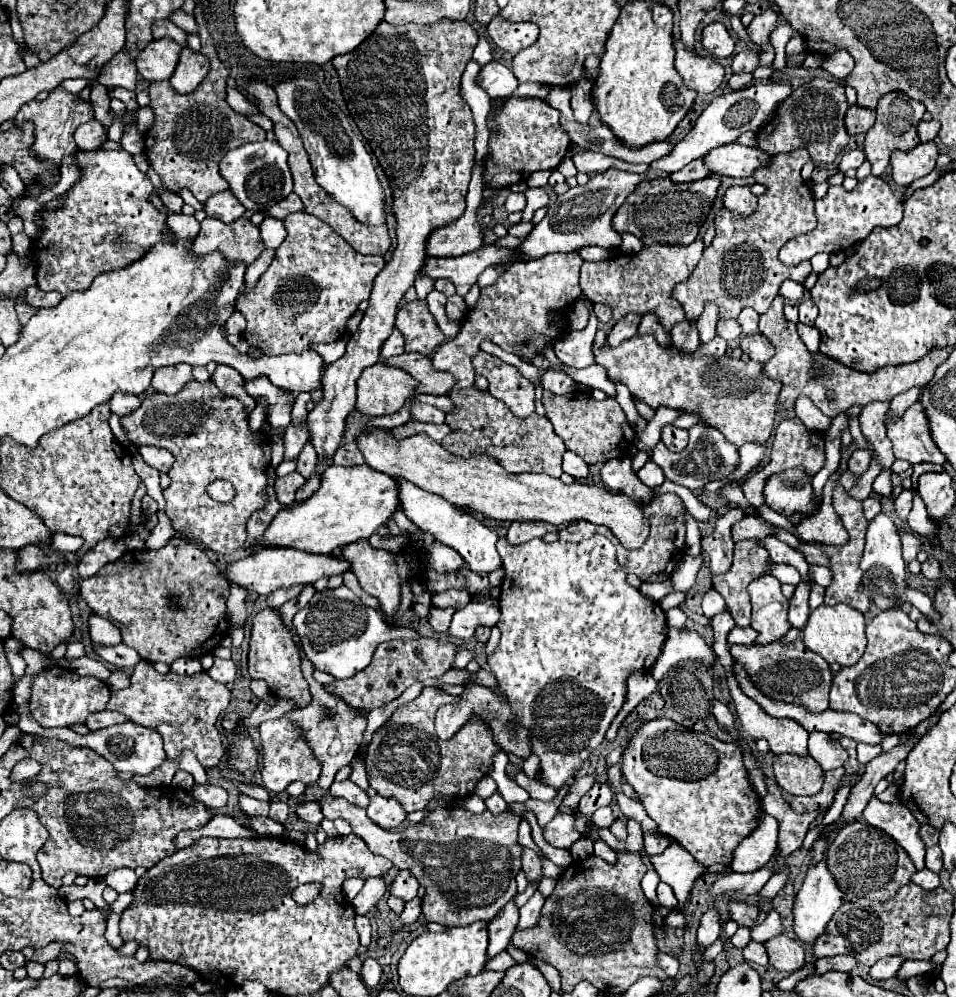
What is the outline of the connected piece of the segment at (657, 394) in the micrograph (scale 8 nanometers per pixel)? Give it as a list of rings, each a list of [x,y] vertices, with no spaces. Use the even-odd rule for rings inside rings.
[[[635,335],[617,347],[611,347],[607,343],[603,347],[593,347],[593,357],[597,365],[605,367],[609,381],[627,385],[635,399],[643,401],[651,409],[671,407],[683,413],[695,413],[699,415],[699,423],[719,429],[725,435],[725,439],[735,447],[741,447],[743,443],[765,445],[773,433],[781,381],[769,379],[763,373],[763,365],[757,361],[743,363],[741,359],[733,359],[729,355],[723,355],[719,359],[707,355],[695,357],[693,353],[677,347],[661,347],[653,335]]]

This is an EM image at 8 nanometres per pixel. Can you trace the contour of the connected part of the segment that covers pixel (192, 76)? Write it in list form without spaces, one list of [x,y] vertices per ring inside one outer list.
[[[189,47],[183,49],[179,65],[169,79],[173,89],[179,93],[191,93],[209,73],[209,59],[203,53],[193,53]]]

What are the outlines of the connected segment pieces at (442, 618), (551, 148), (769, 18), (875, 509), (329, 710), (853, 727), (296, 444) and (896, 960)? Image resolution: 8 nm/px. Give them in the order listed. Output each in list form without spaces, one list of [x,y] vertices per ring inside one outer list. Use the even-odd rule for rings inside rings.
[[[431,607],[429,609],[429,625],[437,631],[437,633],[445,633],[449,629],[451,617],[453,617],[455,609],[439,609],[439,607]]]
[[[515,99],[507,101],[497,115],[499,135],[491,135],[489,139],[489,155],[485,159],[485,183],[487,187],[509,187],[513,183],[525,181],[531,173],[543,169],[555,169],[571,141],[567,141],[567,133],[559,129],[559,113],[547,105],[547,101],[539,99]]]
[[[767,9],[767,11],[763,11],[759,17],[755,17],[755,19],[751,21],[751,25],[747,27],[747,35],[751,37],[751,41],[753,41],[755,45],[763,45],[765,59],[769,59],[769,63],[765,63],[767,67],[769,67],[769,65],[773,63],[773,59],[775,59],[773,47],[769,45],[769,33],[775,29],[777,19],[779,19],[779,15],[777,15],[775,11]]]
[[[867,497],[867,499],[863,501],[863,511],[865,511],[867,521],[871,521],[871,519],[881,511],[881,503],[879,503],[877,499],[873,499],[873,497]]]
[[[301,655],[301,657],[303,657],[303,673],[311,685],[311,705],[307,705],[305,709],[299,709],[297,713],[287,713],[287,717],[291,717],[299,727],[305,729],[305,737],[307,737],[313,753],[315,753],[317,761],[323,765],[323,773],[317,783],[319,783],[319,787],[329,789],[337,769],[341,765],[349,765],[351,759],[359,751],[359,743],[363,739],[363,731],[367,725],[367,711],[361,709],[361,713],[359,713],[359,709],[353,709],[345,701],[339,701],[339,697],[327,693],[323,689],[323,685],[319,685],[313,679],[311,663],[305,659],[305,655]]]
[[[737,661],[733,663],[733,675],[737,677],[737,683],[739,683],[741,691],[743,691],[749,699],[753,699],[769,717],[793,719],[793,721],[797,721],[801,727],[805,727],[809,733],[813,733],[813,731],[839,733],[839,735],[845,735],[845,737],[849,737],[849,739],[855,739],[857,743],[871,743],[871,745],[875,745],[875,743],[881,743],[881,739],[885,737],[883,733],[879,733],[879,729],[875,729],[875,725],[871,725],[871,721],[865,721],[865,719],[861,719],[859,715],[849,713],[849,711],[833,711],[833,709],[827,709],[827,711],[823,711],[823,713],[811,713],[811,711],[805,709],[803,705],[795,705],[795,703],[785,703],[785,701],[769,699],[767,695],[763,695],[763,693],[751,683],[751,679],[747,677],[747,671],[745,671],[743,665],[739,665]]]
[[[303,419],[301,427],[297,427],[295,423],[291,423],[291,425],[287,427],[287,431],[285,431],[285,439],[283,439],[283,443],[285,443],[285,457],[289,457],[289,459],[297,457],[307,441],[309,441],[307,421]]]
[[[887,957],[887,959],[881,959],[877,961],[871,969],[869,969],[869,975],[877,981],[881,979],[891,979],[891,977],[897,977],[897,971],[899,967],[905,963],[903,957]]]

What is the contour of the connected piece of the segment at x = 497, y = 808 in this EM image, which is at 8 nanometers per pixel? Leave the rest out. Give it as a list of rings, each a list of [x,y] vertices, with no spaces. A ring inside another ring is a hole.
[[[495,793],[495,795],[487,797],[487,799],[485,799],[485,805],[487,805],[487,809],[489,809],[491,813],[503,813],[503,811],[507,809],[507,803],[505,803],[505,799],[501,797],[501,793]]]

